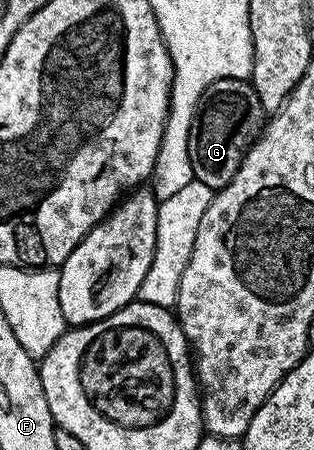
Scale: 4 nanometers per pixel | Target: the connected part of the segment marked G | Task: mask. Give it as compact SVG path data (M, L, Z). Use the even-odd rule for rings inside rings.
M228 77L211 83L211 87L207 87L207 91L201 97L201 104L197 106L197 114L191 123L189 150L191 151L191 167L196 181L207 183L207 187L211 187L214 191L227 187L227 183L231 183L231 179L235 179L235 171L239 171L245 154L249 152L254 141L260 137L266 121L267 112L261 106L259 95L248 80L240 81L234 77Z

